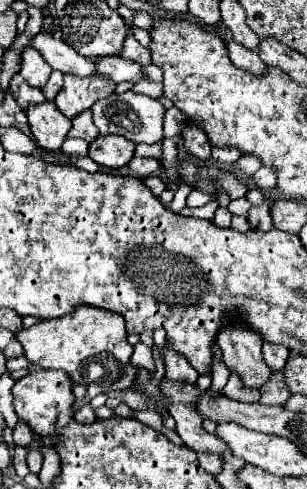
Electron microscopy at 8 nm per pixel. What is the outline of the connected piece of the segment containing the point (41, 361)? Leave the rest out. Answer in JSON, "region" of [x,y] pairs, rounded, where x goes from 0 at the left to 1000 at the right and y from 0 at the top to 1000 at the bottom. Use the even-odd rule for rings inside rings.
{"region":[[[254,624],[235,640],[182,652],[137,652],[124,665],[72,673],[52,689],[98,742],[137,755],[208,759],[241,783],[287,796],[280,816],[371,796],[417,796],[443,779],[443,751],[417,746],[436,710],[417,701],[410,656],[391,640],[306,624]]]}

